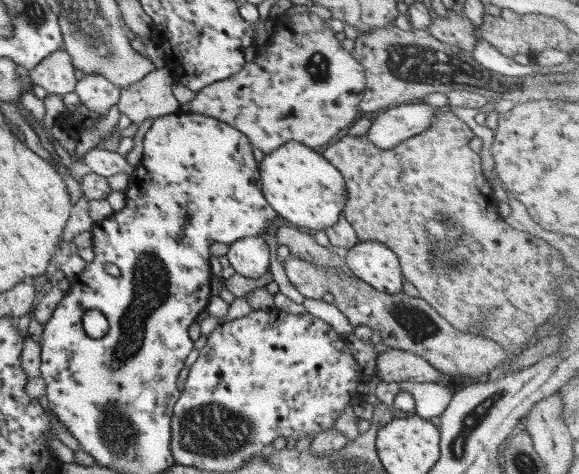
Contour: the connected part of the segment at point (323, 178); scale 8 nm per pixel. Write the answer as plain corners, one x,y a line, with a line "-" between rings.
289,141
265,154
257,170
264,200
289,224
318,231
339,220
345,205
346,186
343,177
320,156
319,150

